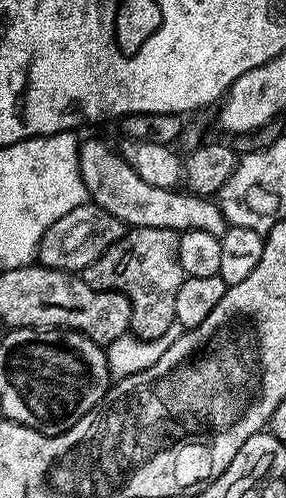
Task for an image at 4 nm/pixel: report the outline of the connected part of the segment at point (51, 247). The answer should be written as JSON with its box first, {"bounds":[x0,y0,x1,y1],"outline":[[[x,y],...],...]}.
{"bounds":[36,202,126,273],"outline":[[[92,202],[80,204],[45,231],[37,247],[36,263],[44,268],[57,268],[60,272],[80,273],[98,260],[116,240],[124,238],[126,231],[126,221],[107,214],[107,210]]]}

